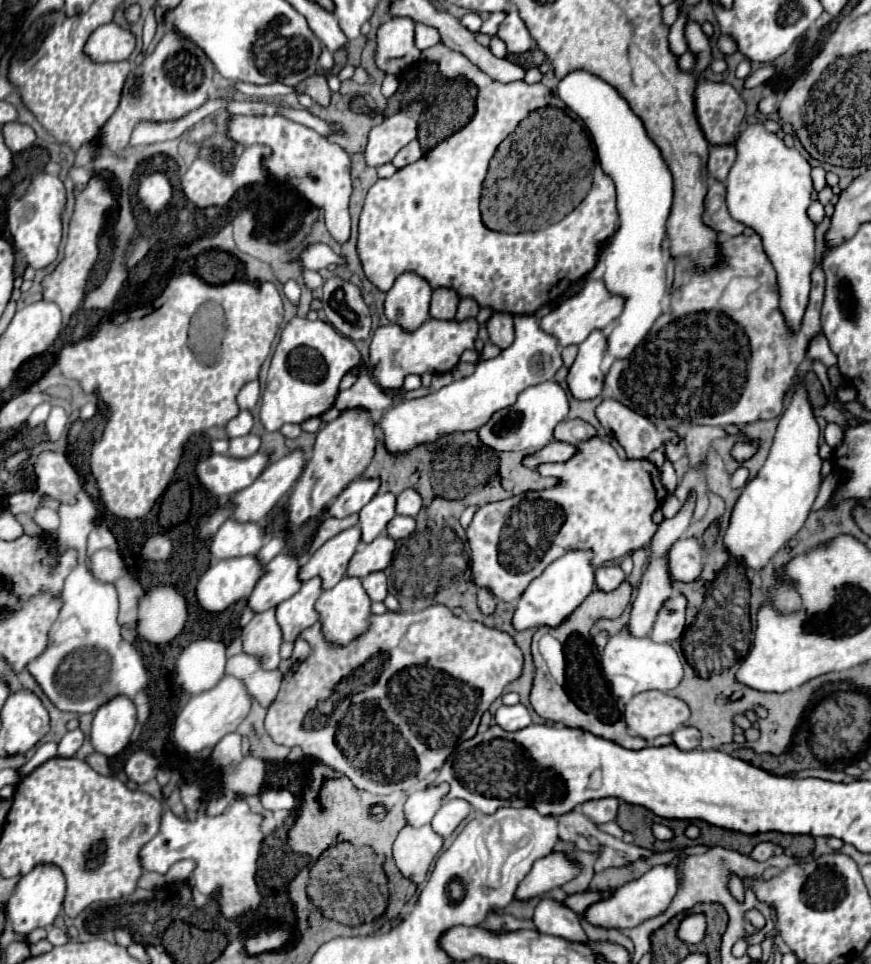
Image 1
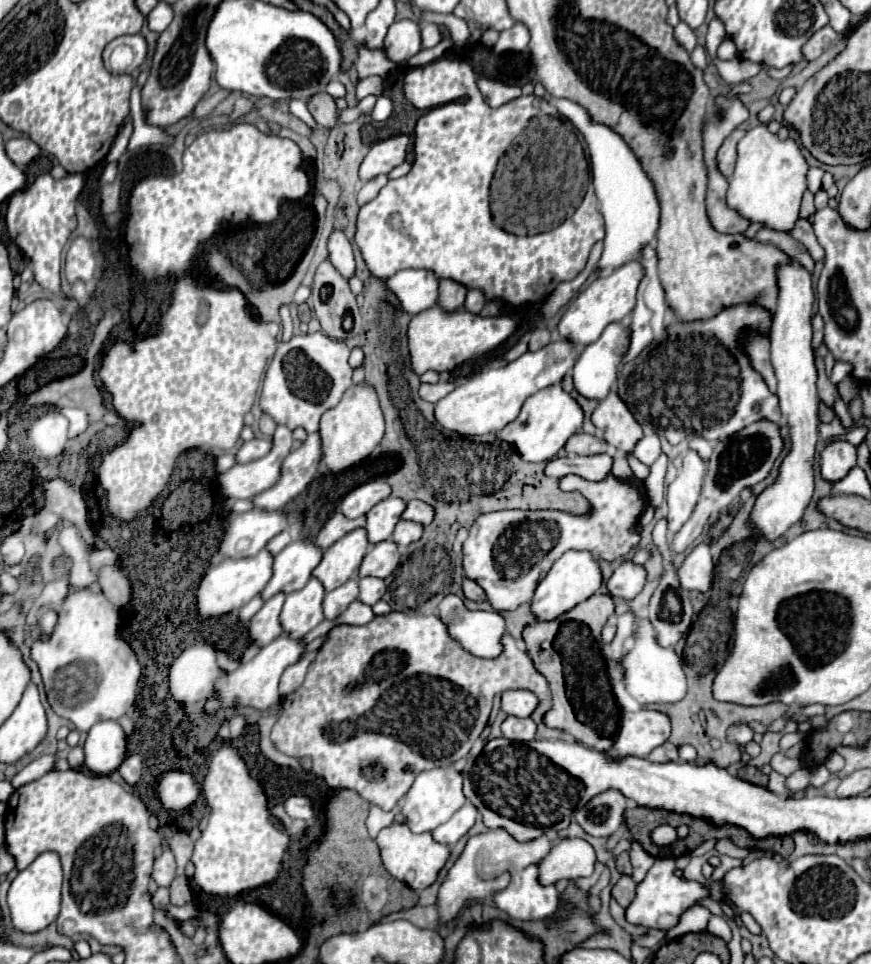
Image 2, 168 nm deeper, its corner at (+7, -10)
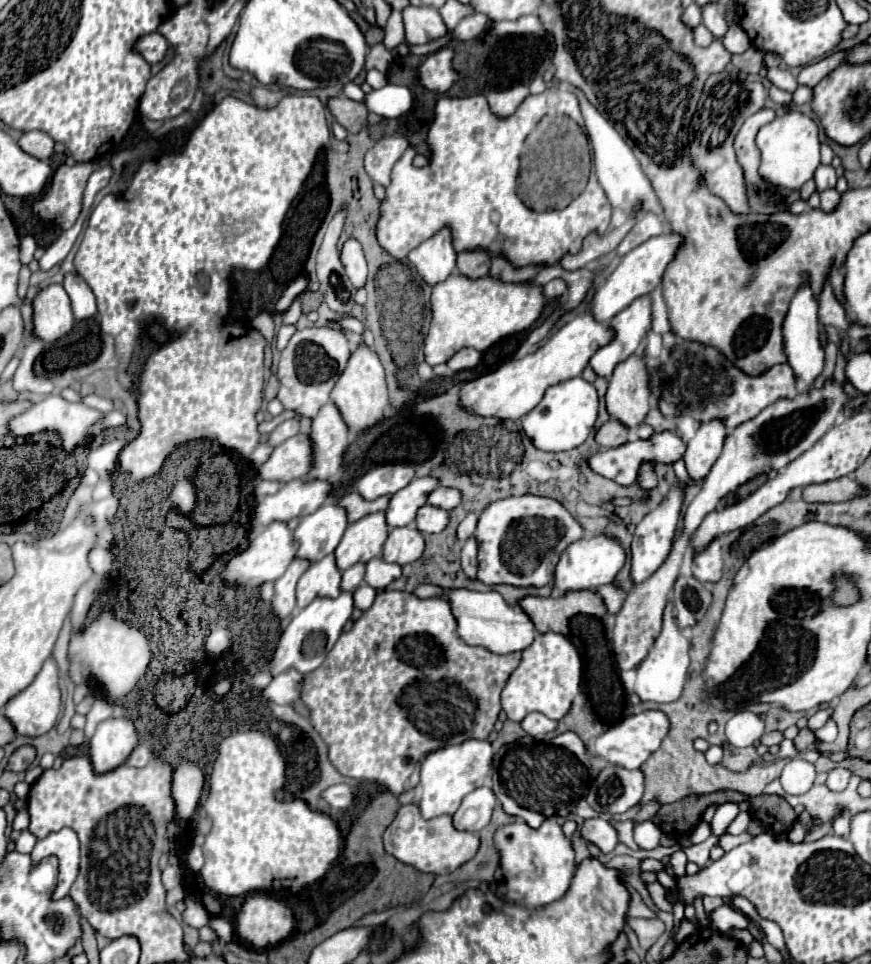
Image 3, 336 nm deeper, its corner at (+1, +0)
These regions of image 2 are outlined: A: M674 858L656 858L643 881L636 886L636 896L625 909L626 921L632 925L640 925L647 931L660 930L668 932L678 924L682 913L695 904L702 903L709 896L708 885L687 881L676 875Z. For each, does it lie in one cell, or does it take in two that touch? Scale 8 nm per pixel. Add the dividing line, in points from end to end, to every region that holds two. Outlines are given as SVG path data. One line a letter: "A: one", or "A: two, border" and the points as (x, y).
A: one

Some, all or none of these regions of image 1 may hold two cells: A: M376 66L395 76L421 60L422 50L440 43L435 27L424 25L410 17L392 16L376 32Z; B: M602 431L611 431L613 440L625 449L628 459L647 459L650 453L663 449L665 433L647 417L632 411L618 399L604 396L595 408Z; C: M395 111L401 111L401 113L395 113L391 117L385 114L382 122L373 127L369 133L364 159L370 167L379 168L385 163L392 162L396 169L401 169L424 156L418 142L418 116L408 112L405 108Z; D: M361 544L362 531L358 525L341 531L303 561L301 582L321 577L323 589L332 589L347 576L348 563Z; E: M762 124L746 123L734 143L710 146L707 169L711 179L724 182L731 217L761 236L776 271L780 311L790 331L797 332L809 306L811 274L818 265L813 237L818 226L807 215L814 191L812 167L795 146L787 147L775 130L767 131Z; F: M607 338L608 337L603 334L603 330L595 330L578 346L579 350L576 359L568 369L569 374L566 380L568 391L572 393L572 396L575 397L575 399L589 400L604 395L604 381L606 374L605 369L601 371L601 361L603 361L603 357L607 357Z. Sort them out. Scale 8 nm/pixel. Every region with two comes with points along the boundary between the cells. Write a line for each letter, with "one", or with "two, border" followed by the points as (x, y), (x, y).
A: two, border (416, 22), (414, 26), (414, 43), (421, 50)
B: one
C: two, border (417, 140), (411, 140), (392, 161)
D: one
E: two, border (735, 141), (736, 156), (724, 181)
F: one

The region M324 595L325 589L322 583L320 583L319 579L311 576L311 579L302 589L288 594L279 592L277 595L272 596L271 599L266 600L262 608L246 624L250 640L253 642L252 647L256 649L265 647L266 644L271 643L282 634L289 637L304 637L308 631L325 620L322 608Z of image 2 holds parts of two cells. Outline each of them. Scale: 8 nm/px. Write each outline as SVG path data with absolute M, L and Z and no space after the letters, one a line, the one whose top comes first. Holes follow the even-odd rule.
M311 576L306 586L285 594L279 616L283 634L289 637L304 637L325 620L322 603L325 589L319 579Z
M279 592L272 596L271 599L263 603L250 622L246 624L249 631L252 647L259 649L271 643L278 636L283 634L279 616L285 600L285 594Z

